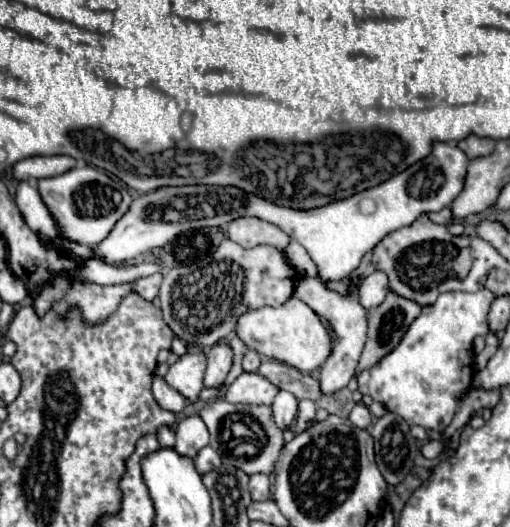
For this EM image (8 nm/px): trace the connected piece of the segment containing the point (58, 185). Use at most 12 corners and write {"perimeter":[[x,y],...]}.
{"perimeter":[[86,165],[40,179],[60,233],[94,247],[132,197]]}

